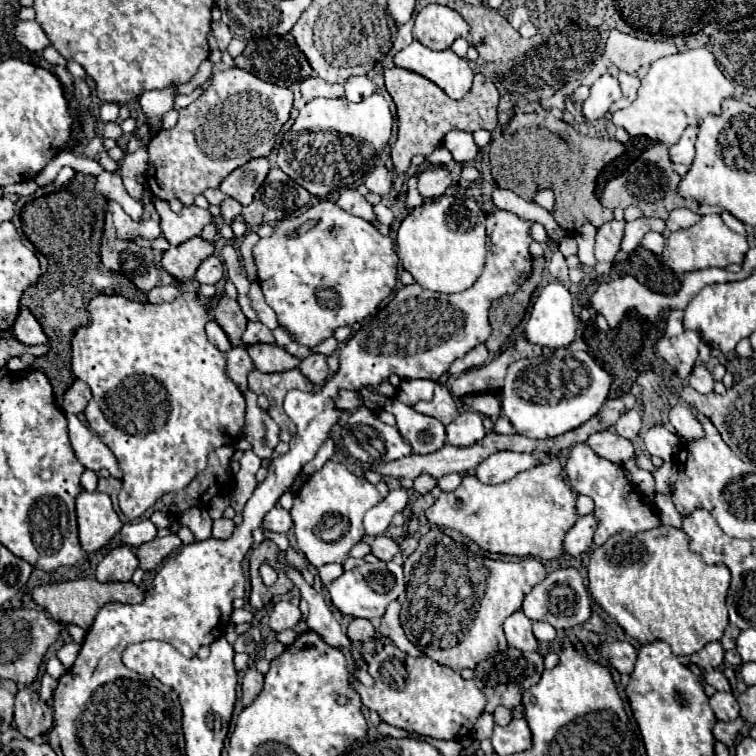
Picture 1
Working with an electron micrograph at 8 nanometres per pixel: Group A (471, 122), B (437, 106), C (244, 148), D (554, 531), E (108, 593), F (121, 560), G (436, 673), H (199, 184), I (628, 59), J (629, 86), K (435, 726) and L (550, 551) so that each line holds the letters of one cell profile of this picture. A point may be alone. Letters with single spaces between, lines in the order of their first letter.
A B
C H
D L
E
F
G K
I
J

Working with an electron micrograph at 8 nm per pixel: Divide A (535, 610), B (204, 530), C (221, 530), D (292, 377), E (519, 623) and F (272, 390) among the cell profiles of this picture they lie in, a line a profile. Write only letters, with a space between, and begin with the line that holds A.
A
B
C
D F
E

